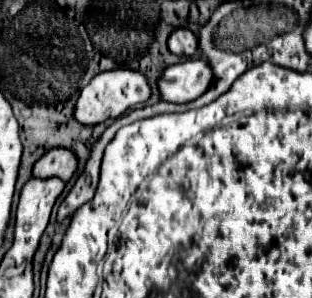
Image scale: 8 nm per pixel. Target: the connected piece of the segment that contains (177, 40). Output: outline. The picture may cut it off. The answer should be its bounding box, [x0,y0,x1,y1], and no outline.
[169,29,199,57]

